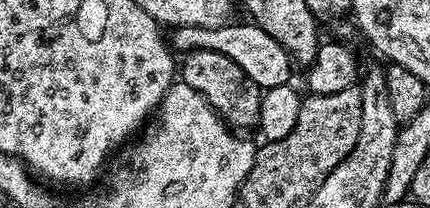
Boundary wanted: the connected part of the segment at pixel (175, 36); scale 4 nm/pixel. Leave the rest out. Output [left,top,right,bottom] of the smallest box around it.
[168,20,292,90]

